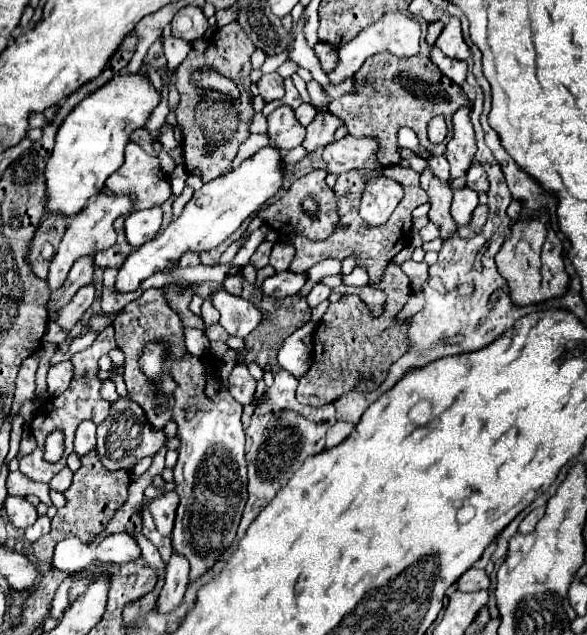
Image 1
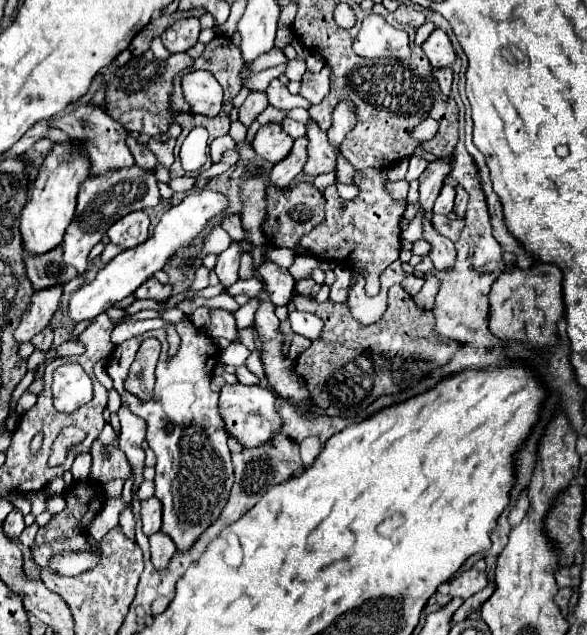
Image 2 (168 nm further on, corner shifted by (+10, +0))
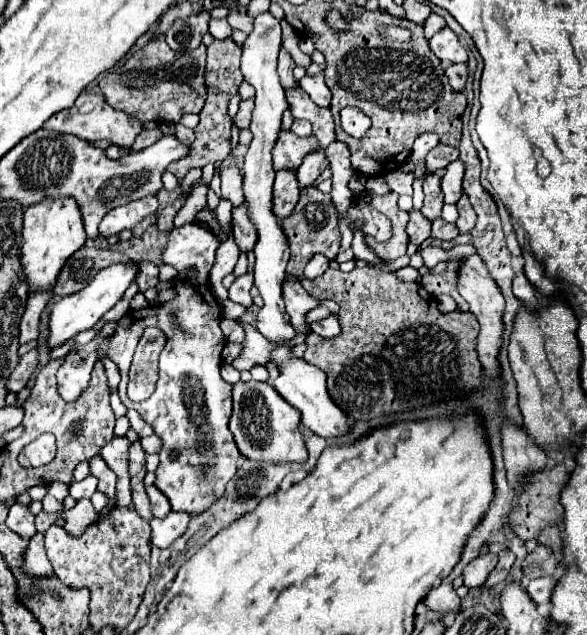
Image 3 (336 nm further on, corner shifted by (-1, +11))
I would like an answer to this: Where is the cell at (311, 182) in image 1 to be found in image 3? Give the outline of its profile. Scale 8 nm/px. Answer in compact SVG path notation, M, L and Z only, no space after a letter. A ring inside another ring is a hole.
M309 186L309 188L301 190L301 198L299 198L295 210L291 212L291 216L281 220L281 226L283 226L283 230L289 238L289 246L291 246L291 258L289 258L289 264L287 264L289 274L301 276L307 260L313 254L323 254L329 260L333 260L339 252L341 232L339 232L339 224L337 224L335 206L331 202L331 196L321 192L317 186Z

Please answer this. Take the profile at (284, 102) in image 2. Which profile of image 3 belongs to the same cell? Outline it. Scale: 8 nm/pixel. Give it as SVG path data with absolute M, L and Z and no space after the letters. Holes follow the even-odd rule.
M281 48L277 72L279 72L279 78L281 78L281 86L283 88L299 88L297 80L293 80L293 58L287 54L285 48Z

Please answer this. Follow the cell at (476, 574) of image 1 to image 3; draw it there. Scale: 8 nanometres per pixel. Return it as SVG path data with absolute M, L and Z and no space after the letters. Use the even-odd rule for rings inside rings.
M485 554L485 556L475 558L475 560L473 560L471 564L467 564L465 570L463 570L463 582L465 582L465 586L467 586L467 588L477 588L477 586L481 586L481 584L487 580L489 572L491 572L495 566L497 566L497 556L495 556L495 554Z

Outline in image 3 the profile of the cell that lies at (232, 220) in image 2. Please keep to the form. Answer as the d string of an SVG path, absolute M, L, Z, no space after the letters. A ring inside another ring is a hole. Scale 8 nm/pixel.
M235 166L221 168L221 198L229 200L235 208L243 204L243 190L241 190L241 170Z

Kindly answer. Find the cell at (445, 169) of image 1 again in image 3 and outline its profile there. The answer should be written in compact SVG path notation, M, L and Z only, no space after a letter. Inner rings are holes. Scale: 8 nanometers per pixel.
M433 132L421 134L421 136L415 140L413 152L411 152L411 156L407 158L407 162L401 166L401 170L413 174L415 168L425 160L425 156L429 154L429 150L433 150L437 144L439 144L439 136L437 136L437 134L433 134Z

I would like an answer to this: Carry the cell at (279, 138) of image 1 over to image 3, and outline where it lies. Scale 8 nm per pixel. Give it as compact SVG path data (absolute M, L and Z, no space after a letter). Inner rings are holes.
M281 130L279 138L273 146L273 164L275 170L293 170L299 168L299 164L303 162L303 156L311 150L317 148L317 140L315 136L297 136L291 130Z

